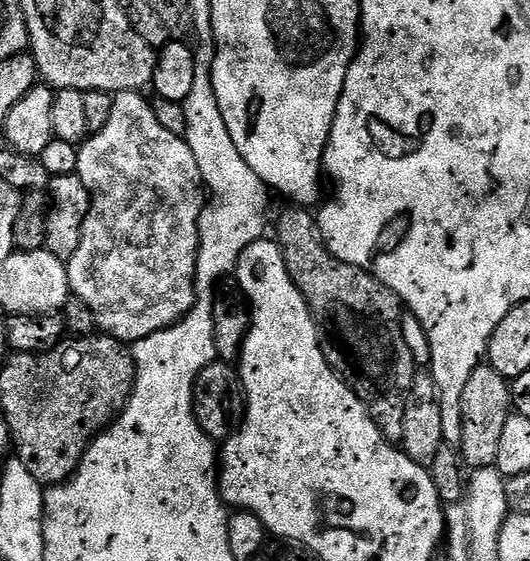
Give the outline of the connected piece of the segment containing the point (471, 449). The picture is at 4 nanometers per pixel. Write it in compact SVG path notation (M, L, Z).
M489 364L477 366L468 376L468 384L464 384L464 396L460 400L462 413L462 445L460 453L467 467L479 470L494 465L500 448L500 435L504 432L504 424L512 412L510 397L511 383L500 372L493 370Z

